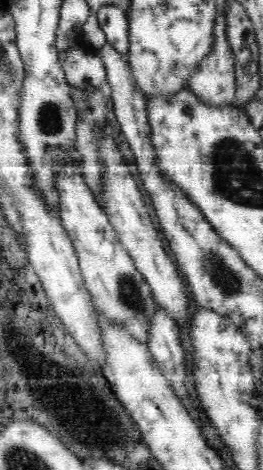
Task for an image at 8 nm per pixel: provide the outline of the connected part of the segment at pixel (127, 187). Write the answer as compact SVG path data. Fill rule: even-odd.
M105 135L105 138L100 140L100 159L105 169L104 191L101 193L101 199L104 199L102 210L107 213L110 225L115 228L119 242L129 252L137 271L144 275L151 286L153 299L172 317L176 327L185 327L189 323L187 309L191 305L187 297L187 284L183 277L179 277L178 265L173 263L171 255L165 251L163 239L159 237L155 225L151 225L151 215L143 202L139 187L129 174L125 160L110 135Z

